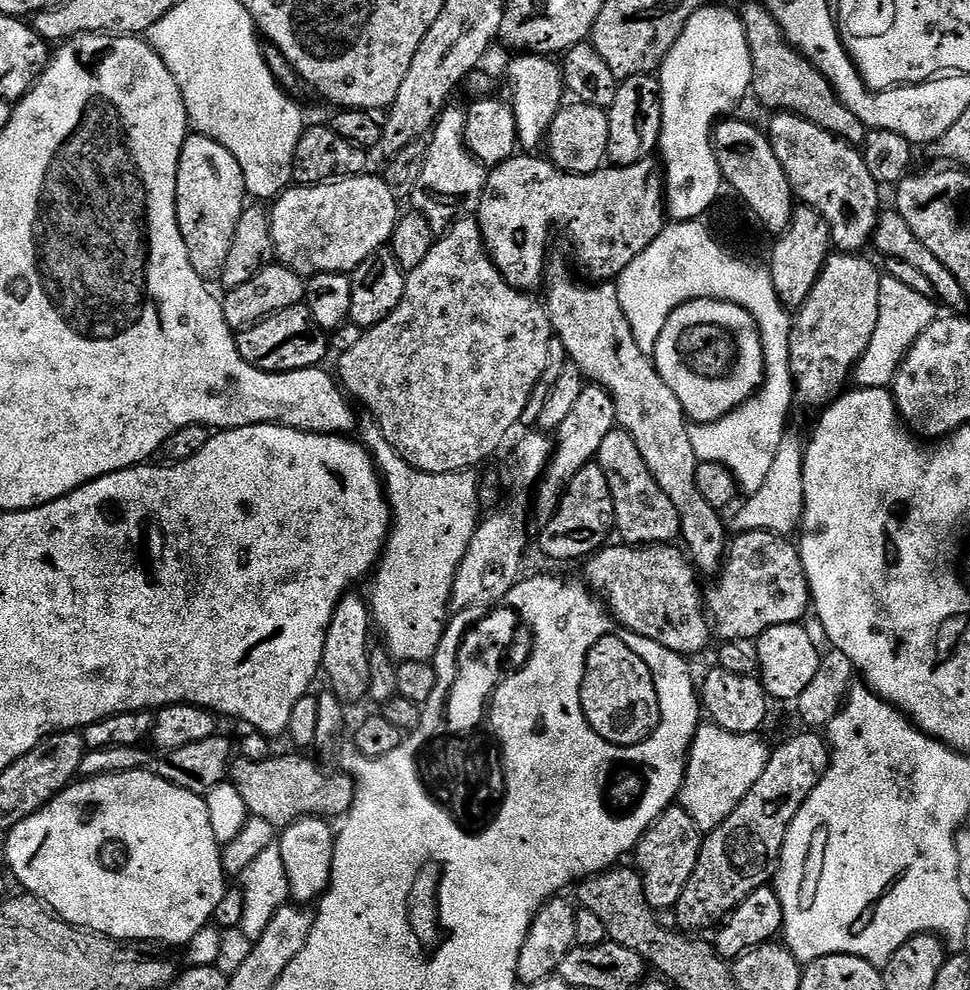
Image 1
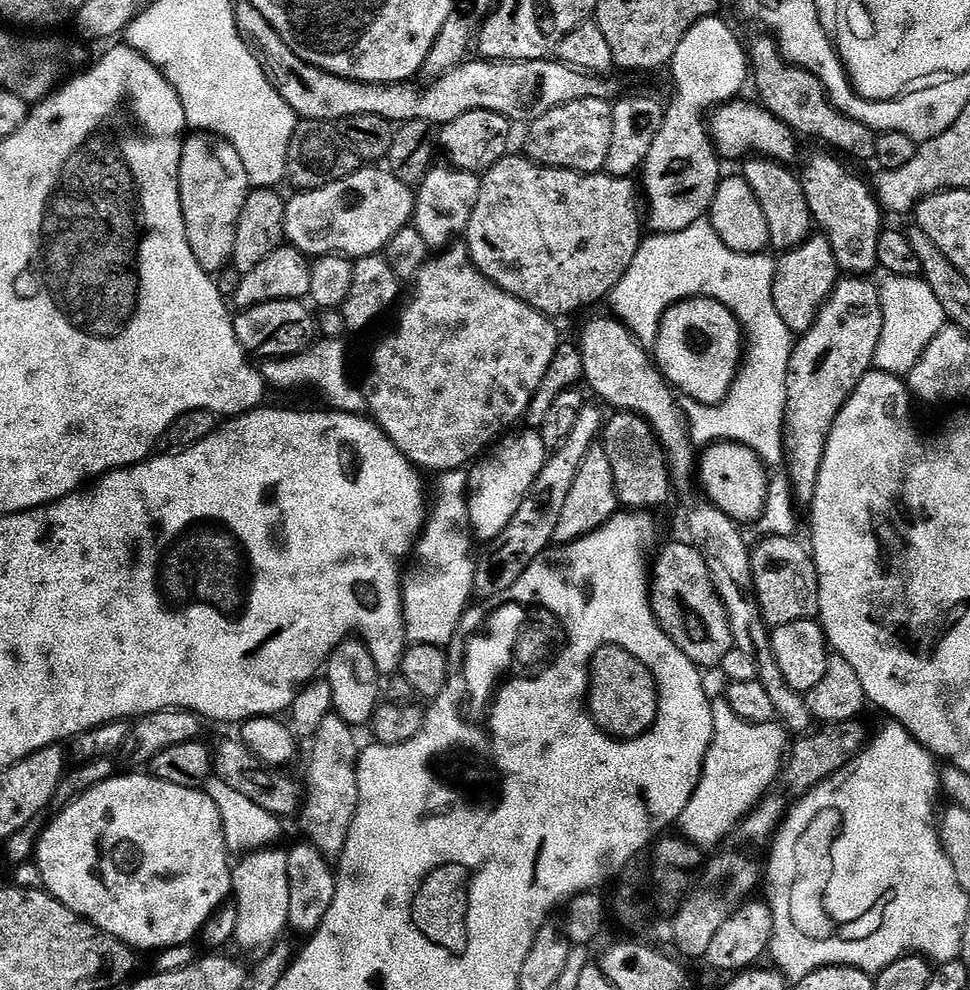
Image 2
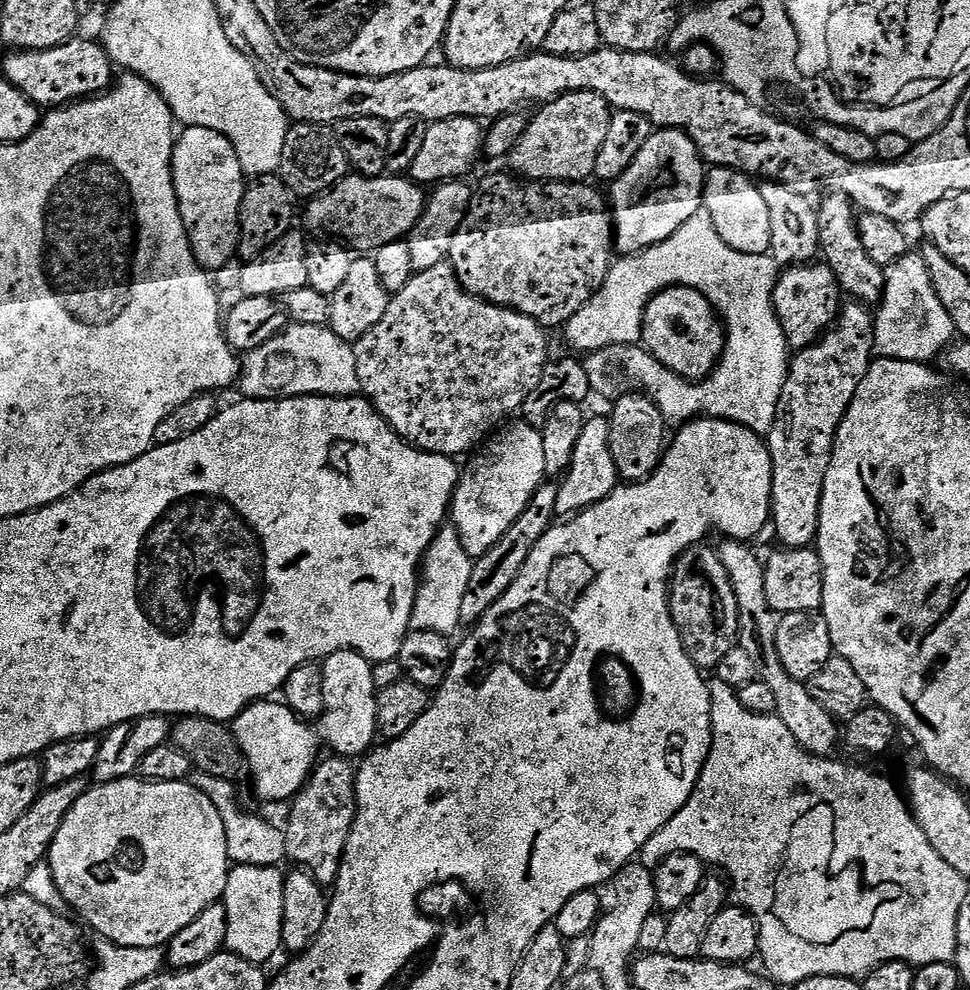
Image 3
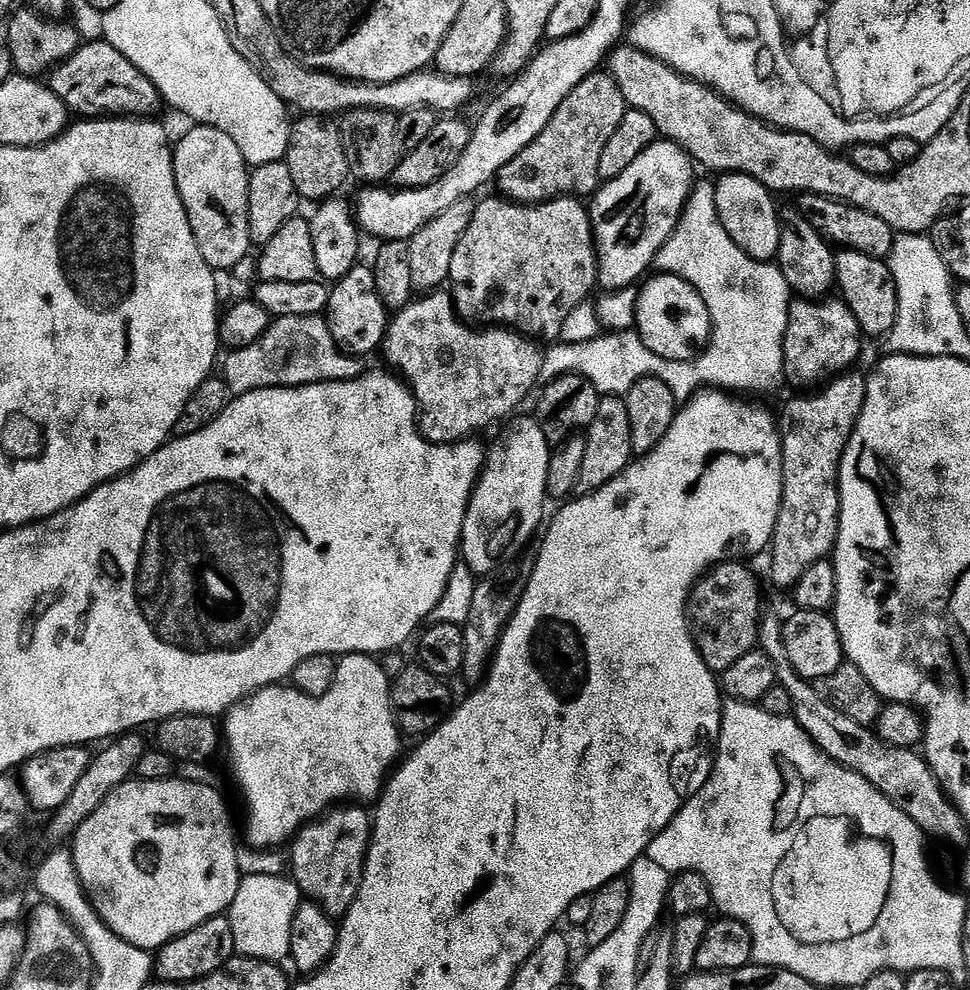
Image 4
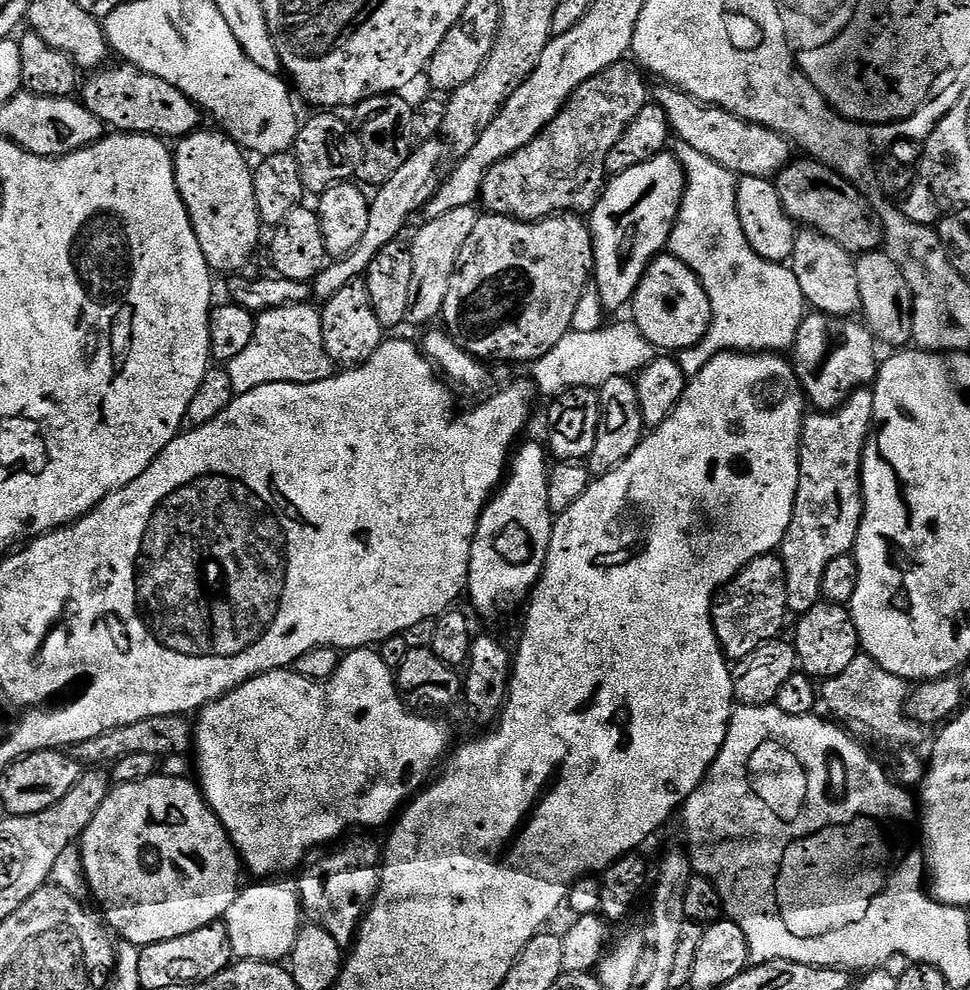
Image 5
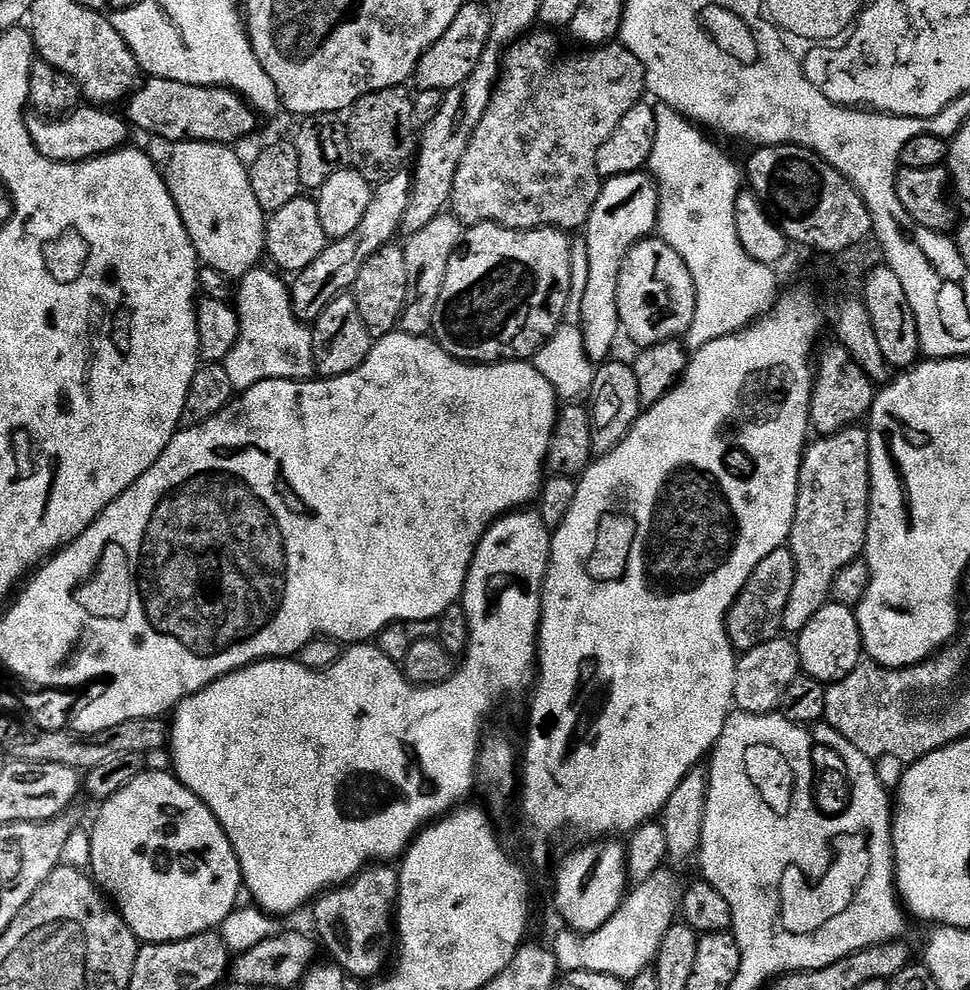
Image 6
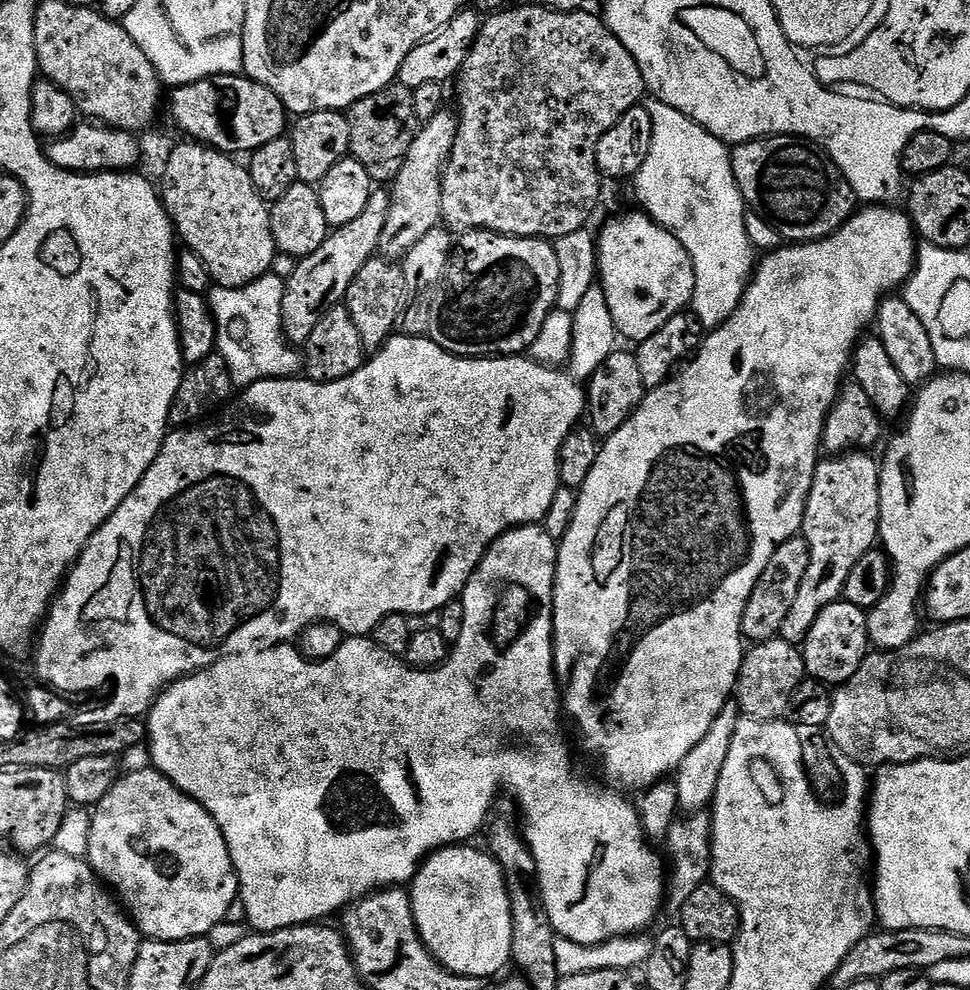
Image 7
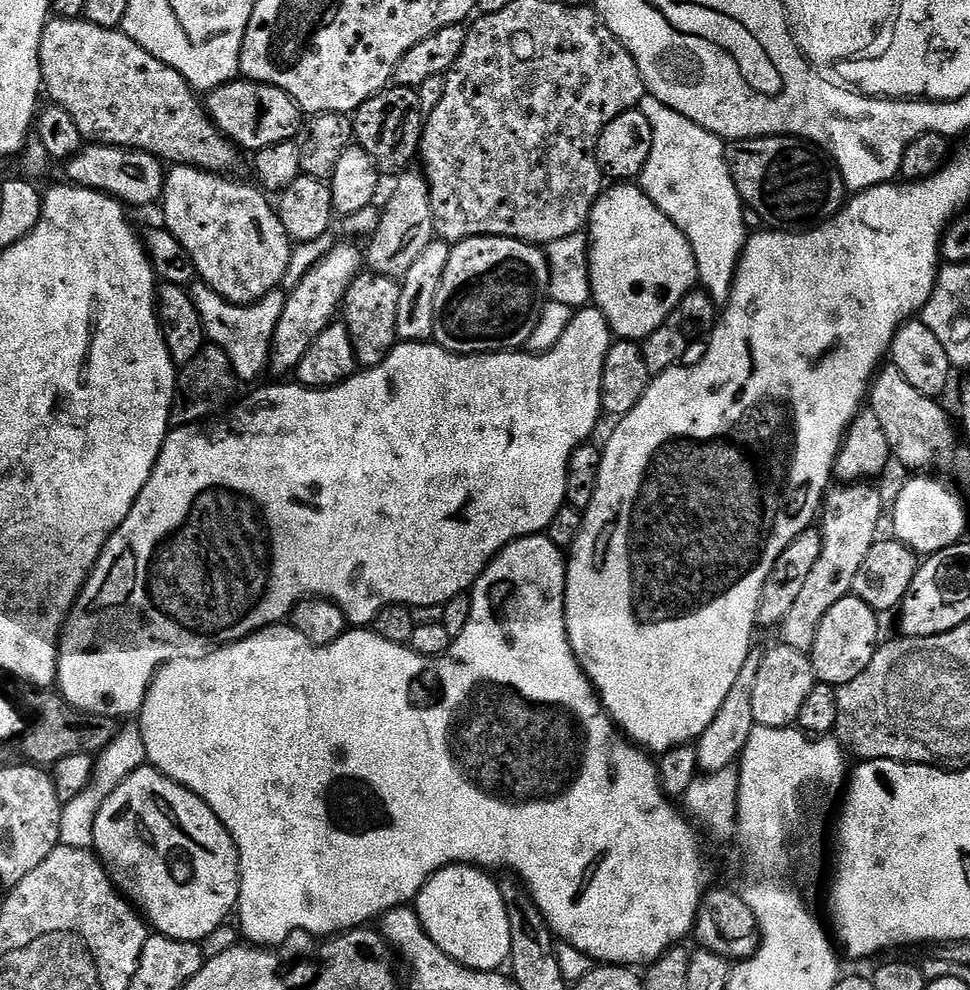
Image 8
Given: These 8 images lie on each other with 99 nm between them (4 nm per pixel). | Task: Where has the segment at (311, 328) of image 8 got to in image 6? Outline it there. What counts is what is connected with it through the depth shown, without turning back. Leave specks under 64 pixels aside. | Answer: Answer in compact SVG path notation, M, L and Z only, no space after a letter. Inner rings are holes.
M405 170L395 172L386 182L375 185L372 189L370 207L366 209L366 218L350 234L341 240L334 240L327 248L306 266L306 270L295 273L291 281L290 291L292 294L292 309L294 314L303 324L311 325L334 302L334 298L345 295L355 284L366 258L374 254L382 246L393 243L397 239L402 218L406 218L406 206L410 206L410 194L412 193L412 174Z

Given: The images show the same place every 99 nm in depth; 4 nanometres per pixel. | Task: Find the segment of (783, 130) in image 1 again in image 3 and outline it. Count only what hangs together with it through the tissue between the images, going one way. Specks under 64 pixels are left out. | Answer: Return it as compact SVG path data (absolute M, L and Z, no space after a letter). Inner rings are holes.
M828 194L819 201L820 213L820 256L823 263L834 270L840 283L841 293L853 301L869 306L876 306L884 299L884 273L885 269L878 266L866 254L862 246L860 231L856 229L858 219L857 209L842 194Z

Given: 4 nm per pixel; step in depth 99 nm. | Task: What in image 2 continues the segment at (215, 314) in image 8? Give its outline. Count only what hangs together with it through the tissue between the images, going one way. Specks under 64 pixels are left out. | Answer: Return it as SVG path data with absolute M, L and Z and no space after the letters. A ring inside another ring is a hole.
M320 338L312 347L297 356L287 356L281 360L265 360L262 364L264 383L269 389L277 388L280 392L296 392L299 388L313 388L320 392L329 409L338 412L349 412L363 416L368 412L368 403L363 392L348 377L348 352L344 349L343 339L330 340Z

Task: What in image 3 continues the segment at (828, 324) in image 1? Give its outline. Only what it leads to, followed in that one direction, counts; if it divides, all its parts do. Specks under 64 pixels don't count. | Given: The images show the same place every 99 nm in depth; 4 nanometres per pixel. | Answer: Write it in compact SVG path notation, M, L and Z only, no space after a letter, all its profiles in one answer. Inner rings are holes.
M848 302L841 307L835 324L816 343L791 357L776 421L766 434L772 459L770 520L776 526L777 541L785 549L806 548L815 541L820 525L820 499L832 461L836 431L846 410L850 410L850 402L854 402L858 382L866 378L866 370L872 365L875 351L873 309L859 302Z

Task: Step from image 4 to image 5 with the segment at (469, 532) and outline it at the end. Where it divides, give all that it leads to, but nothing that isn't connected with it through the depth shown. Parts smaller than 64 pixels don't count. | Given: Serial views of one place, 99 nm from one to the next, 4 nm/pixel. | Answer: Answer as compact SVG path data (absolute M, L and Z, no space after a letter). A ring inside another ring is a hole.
M540 442L539 444L523 444L521 443L515 449L510 460L510 475L484 508L484 513L480 515L480 520L476 523L476 533L472 539L472 553L468 559L466 596L467 599L472 599L473 606L484 616L496 616L499 612L508 612L520 599L523 601L536 587L540 571L546 562L546 554L550 550L554 513L548 509L546 502L546 482L550 467L546 459L546 448Z

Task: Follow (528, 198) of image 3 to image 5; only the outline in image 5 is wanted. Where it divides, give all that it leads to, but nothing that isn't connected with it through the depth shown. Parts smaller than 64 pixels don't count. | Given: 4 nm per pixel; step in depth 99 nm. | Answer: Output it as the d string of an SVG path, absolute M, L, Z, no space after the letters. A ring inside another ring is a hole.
M484 214L479 217L452 269L442 313L443 331L475 360L509 360L531 365L552 349L573 327L580 287L589 283L592 270L592 236L579 215L547 216L544 220L513 220L510 216Z

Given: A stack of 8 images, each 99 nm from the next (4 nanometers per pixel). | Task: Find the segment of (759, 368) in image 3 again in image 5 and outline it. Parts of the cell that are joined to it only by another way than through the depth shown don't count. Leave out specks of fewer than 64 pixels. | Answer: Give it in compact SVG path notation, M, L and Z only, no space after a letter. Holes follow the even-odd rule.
M677 147L674 155L683 169L683 191L675 223L668 234L666 248L676 259L683 262L704 288L705 301L710 305L710 319L703 329L702 338L693 346L685 348L678 363L685 377L691 378L700 368L720 355L721 352L741 354L780 354L791 349L796 340L796 331L806 315L806 305L787 267L759 260L741 239L734 211L734 184L729 173L716 162L710 162L693 148ZM604 328L601 332L576 331L570 330L563 338L559 339L552 349L546 350L546 354L542 354L542 358L532 361L530 365L532 380L536 383L537 390L542 395L548 396L547 398L558 397L564 392L571 391L572 388L599 390L606 382L610 382L610 378L631 377L648 364L650 359L649 345L642 342L640 333L635 330L623 332L620 328Z

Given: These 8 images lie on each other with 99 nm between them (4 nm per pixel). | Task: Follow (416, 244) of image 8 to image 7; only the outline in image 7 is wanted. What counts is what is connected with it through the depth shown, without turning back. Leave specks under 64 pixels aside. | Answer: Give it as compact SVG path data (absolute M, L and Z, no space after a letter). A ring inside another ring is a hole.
M455 111L436 112L428 121L419 125L410 150L406 150L406 162L391 181L390 214L386 214L386 226L382 226L379 255L386 260L403 261L410 249L430 230L441 227L442 178L444 167L454 146L458 116Z

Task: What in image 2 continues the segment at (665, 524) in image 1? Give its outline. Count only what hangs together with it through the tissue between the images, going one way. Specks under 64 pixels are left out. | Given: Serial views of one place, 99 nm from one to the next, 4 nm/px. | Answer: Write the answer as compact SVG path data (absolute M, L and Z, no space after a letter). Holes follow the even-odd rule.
M617 411L616 416L607 421L602 433L602 447L606 458L610 458L610 470L614 470L614 486L616 499L628 510L652 510L660 508L668 500L668 495L673 495L674 485L668 474L668 464L664 459L664 452L660 449L658 438L654 430L641 416L634 416L630 412Z

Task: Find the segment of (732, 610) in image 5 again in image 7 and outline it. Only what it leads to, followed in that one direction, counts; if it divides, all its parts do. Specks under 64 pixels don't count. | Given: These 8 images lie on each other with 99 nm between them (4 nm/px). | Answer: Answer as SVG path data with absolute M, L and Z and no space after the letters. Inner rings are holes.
M803 535L791 536L778 546L778 550L774 550L774 558L766 562L766 570L762 570L762 578L758 578L758 586L754 586L754 594L750 594L750 602L746 602L746 610L742 614L745 641L777 639L782 621L798 594L798 586L802 586L802 578L806 578L806 566L810 566L810 546Z

